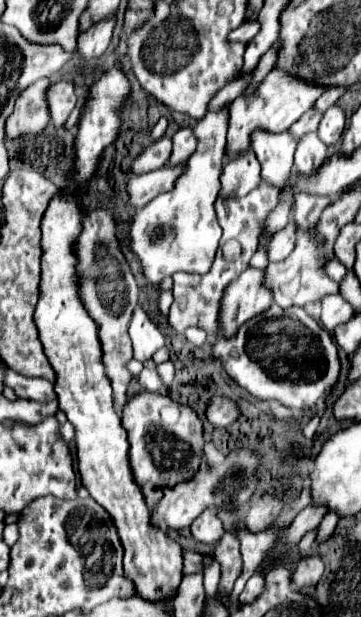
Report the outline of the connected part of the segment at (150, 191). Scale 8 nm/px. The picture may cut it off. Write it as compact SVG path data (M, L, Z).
M178 165L178 167L162 167L158 171L150 171L146 175L130 177L128 185L126 185L130 205L134 209L140 209L146 203L150 203L154 197L158 197L158 193L170 191L170 187L174 187L174 175L178 175L180 169L182 169L182 165Z

